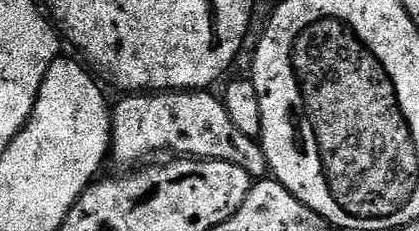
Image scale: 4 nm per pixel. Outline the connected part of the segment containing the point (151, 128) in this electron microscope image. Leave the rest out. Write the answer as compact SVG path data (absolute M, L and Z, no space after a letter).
M157 91L152 95L125 95L118 105L111 109L113 131L111 134L111 161L125 167L137 167L144 157L152 153L165 153L170 149L170 154L184 155L189 159L203 161L226 161L235 167L243 167L250 178L261 179L269 173L269 165L265 161L265 153L254 138L243 135L231 123L231 115L227 115L225 102L220 96L212 97L209 91Z

